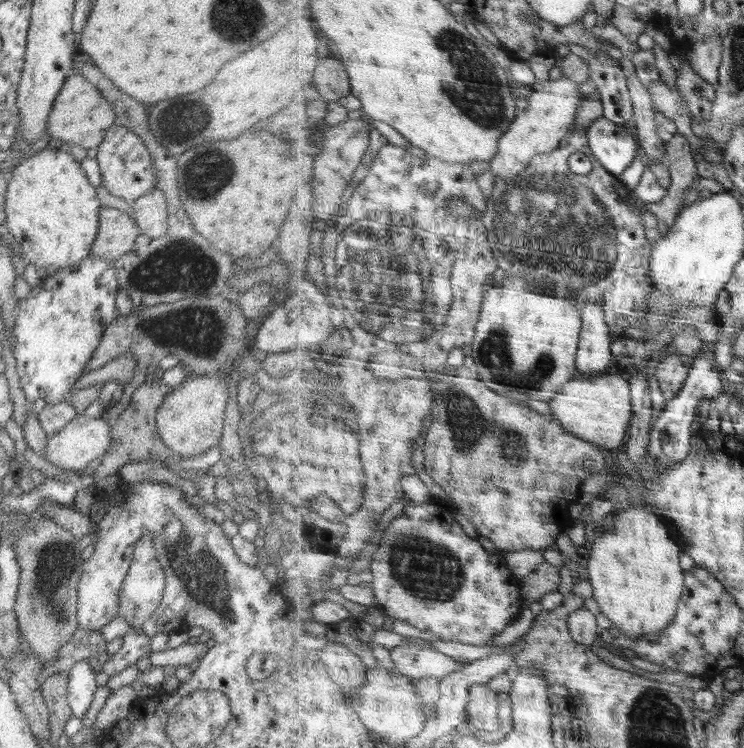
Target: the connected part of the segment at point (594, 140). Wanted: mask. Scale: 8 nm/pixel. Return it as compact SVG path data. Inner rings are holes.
M605 116L589 128L589 141L598 160L617 177L628 170L637 154L642 153L638 135Z

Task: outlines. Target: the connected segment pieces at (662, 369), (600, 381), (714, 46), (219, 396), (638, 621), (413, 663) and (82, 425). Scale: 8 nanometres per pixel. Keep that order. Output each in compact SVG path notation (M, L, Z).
M679 352L667 354L656 364L653 372L660 383L661 391L666 395L666 399L670 402L680 395L687 385L688 378L691 374L691 366L688 364L687 358Z
M578 375L572 382L568 382L568 385L564 387L564 392L556 395L554 402L550 402L549 405L553 411L552 416L562 423L566 430L571 431L571 434L610 451L625 449L630 435L630 427L635 418L635 404L631 382L624 380L622 376L602 375L588 378Z
M722 38L700 40L690 48L689 57L697 73L716 86L720 86L723 52L724 40Z
M189 374L180 385L172 388L172 392L164 398L156 414L156 427L160 439L172 452L190 458L218 446L226 418L228 388L225 377L218 374L199 376Z
M648 508L635 510L627 509L618 513L617 520L615 522L615 529L613 531L604 530L604 534L598 537L593 545L591 557L588 560L588 569L590 570L590 582L594 588L594 598L601 604L603 614L608 617L615 625L617 629L620 629L623 634L626 633L632 638L640 638L646 636L646 634L652 634L652 632L662 632L667 626L670 626L675 621L676 615L679 613L679 604L682 600L684 591L687 589L687 574L684 572L685 568L681 565L682 549L678 546L678 541L675 539L675 535L672 534L671 528L663 522L659 515L652 513Z
M411 642L390 650L397 671L412 678L444 678L464 668L465 661L444 654L436 648L422 648Z
M85 415L75 417L66 427L61 428L46 442L46 461L65 470L84 470L89 462L106 456L112 446L111 423L102 418Z

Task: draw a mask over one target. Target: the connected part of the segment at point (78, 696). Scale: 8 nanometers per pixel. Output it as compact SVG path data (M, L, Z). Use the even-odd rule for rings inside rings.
M88 660L76 662L70 668L67 703L76 718L84 718L84 714L90 708L94 692L99 686L95 679L97 674L94 672Z

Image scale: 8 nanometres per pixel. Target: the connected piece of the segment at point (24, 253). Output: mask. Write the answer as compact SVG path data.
M43 149L27 159L22 158L22 161L14 167L14 171L8 176L7 191L5 194L6 226L8 232L10 232L14 237L14 240L18 242L21 257L28 263L34 264L42 274L44 274L45 270L51 266L52 268L57 268L56 270L63 269L64 267L73 267L77 262L80 262L83 258L90 255L89 248L92 246L92 243L96 238L99 227L100 207L101 205L96 197L95 187L90 184L81 164L70 155L70 152L63 152L60 149Z

